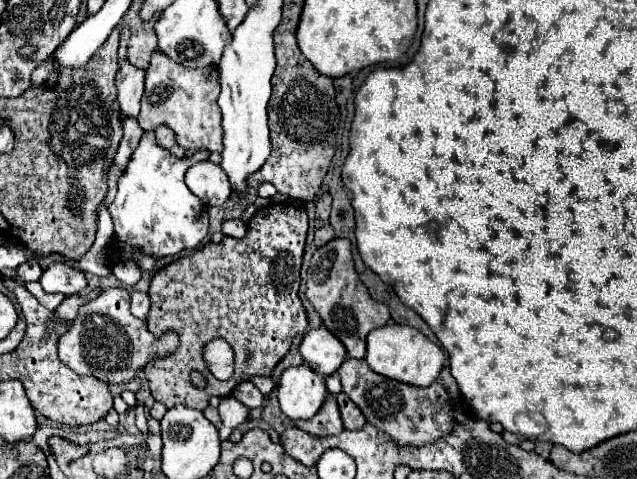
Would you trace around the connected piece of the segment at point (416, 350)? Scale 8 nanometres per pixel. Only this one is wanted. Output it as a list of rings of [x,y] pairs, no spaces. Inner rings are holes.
[[[388,322],[388,326],[382,326],[380,330],[372,330],[366,340],[366,362],[368,366],[390,380],[398,380],[410,386],[426,388],[432,382],[436,382],[442,366],[444,366],[444,352],[440,346],[436,346],[432,340],[428,340],[420,330]]]

